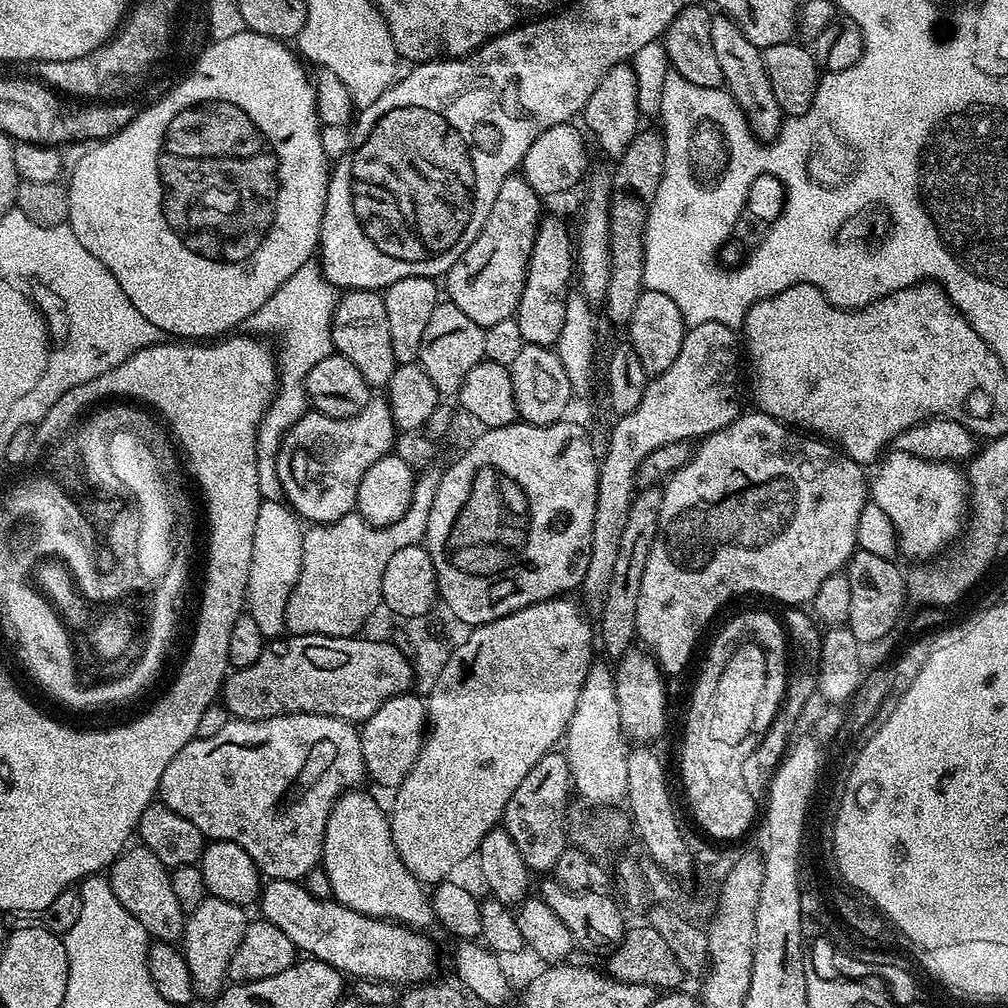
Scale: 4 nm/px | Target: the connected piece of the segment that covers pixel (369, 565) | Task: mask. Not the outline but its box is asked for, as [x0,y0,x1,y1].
[284,470,441,636]

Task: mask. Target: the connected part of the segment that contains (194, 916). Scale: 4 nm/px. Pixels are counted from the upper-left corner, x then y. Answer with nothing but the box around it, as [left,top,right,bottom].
[182,895,250,998]

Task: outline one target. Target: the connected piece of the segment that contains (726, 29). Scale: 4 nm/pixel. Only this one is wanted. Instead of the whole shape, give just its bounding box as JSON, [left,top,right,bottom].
[710,14,786,142]

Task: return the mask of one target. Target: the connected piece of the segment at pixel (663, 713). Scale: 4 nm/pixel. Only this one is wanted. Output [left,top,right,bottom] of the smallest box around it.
[614,650,668,742]

